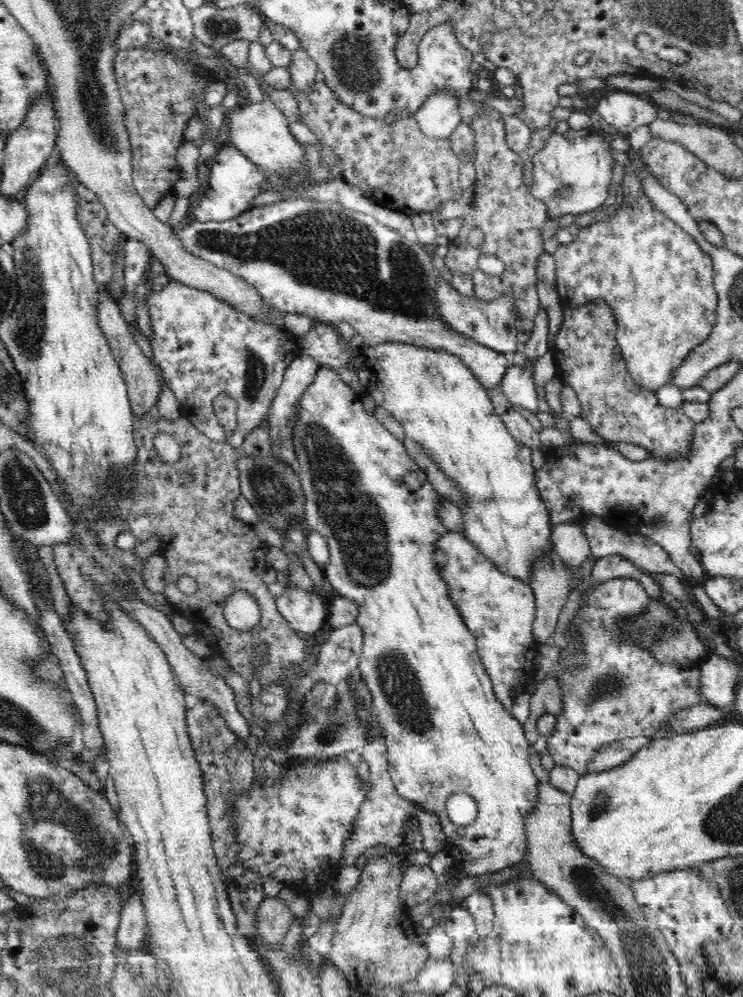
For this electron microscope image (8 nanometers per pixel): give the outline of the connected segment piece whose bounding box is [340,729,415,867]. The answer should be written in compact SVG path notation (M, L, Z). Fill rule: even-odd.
M373 729L370 730L368 742L362 750L363 759L368 761L370 765L370 794L366 796L366 800L358 810L356 816L356 824L352 828L350 838L346 838L344 842L344 850L340 866L350 866L356 864L356 860L362 856L366 849L378 845L388 845L392 849L396 849L402 845L403 837L401 832L403 824L408 819L409 815L414 814L414 803L412 801L402 798L397 793L397 788L389 775L388 749L384 737L380 734L375 734Z

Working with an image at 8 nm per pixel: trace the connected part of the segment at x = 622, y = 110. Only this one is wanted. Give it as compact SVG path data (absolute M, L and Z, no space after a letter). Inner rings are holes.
M616 90L597 103L596 111L610 127L626 135L657 120L659 107L642 95Z

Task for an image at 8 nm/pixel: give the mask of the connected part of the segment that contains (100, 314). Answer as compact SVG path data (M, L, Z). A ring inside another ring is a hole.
M98 290L97 293L99 296L99 307L95 312L97 314L97 323L103 330L116 362L118 362L121 368L121 373L127 385L133 414L142 420L145 418L146 412L157 406L162 387L161 374L155 368L154 363L143 353L141 346L136 342L134 336L132 336L128 323L126 323L120 312L118 302L114 301L110 294L106 294L106 291Z

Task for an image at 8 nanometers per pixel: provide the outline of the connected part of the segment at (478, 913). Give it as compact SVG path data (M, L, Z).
M474 891L460 901L459 907L474 917L476 927L474 938L483 939L492 930L495 910L492 899L485 892Z

